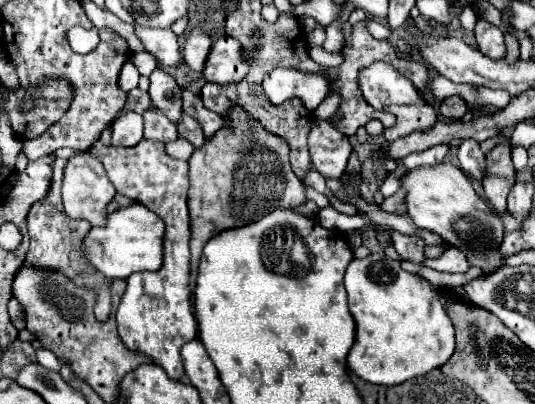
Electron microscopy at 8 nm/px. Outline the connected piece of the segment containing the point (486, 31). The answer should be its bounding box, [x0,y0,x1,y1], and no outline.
[476,20,506,60]

